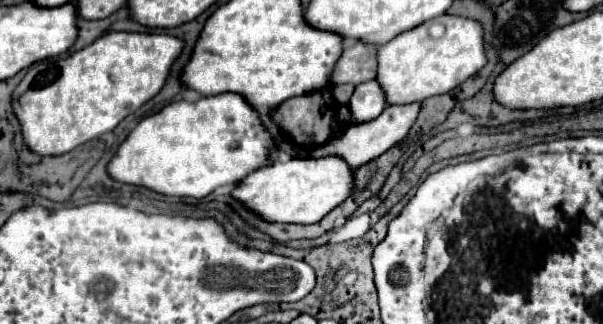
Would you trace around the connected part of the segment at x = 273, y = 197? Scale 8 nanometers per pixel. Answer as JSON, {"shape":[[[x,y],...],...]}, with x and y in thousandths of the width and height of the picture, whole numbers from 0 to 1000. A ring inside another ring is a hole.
{"shape":[[[479,485],[449,509],[433,515],[430,528],[420,528],[396,565],[396,577],[383,583],[383,602],[396,620],[403,620],[413,645],[430,657],[443,682],[463,682],[463,688],[526,688],[532,682],[542,657],[549,657],[556,639],[562,639],[589,583],[589,522],[572,503],[566,485]]]}

